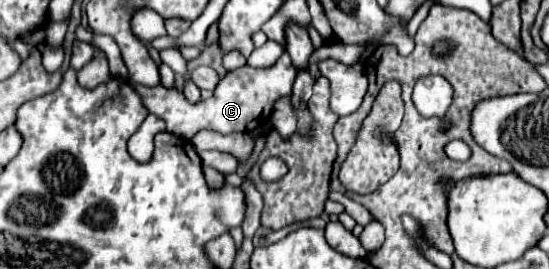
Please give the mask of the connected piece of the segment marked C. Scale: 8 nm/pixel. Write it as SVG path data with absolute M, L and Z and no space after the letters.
M284 54L272 68L250 68L242 66L234 72L228 72L220 84L216 86L212 98L200 100L196 104L190 104L182 92L174 88L146 88L146 86L134 86L136 92L142 96L144 106L160 116L166 122L166 130L192 140L194 134L200 130L214 130L220 134L232 134L232 132L252 132L254 128L260 128L270 118L272 106L278 98L288 96L292 92L292 84L296 80L296 68L292 66L292 60L288 54Z

